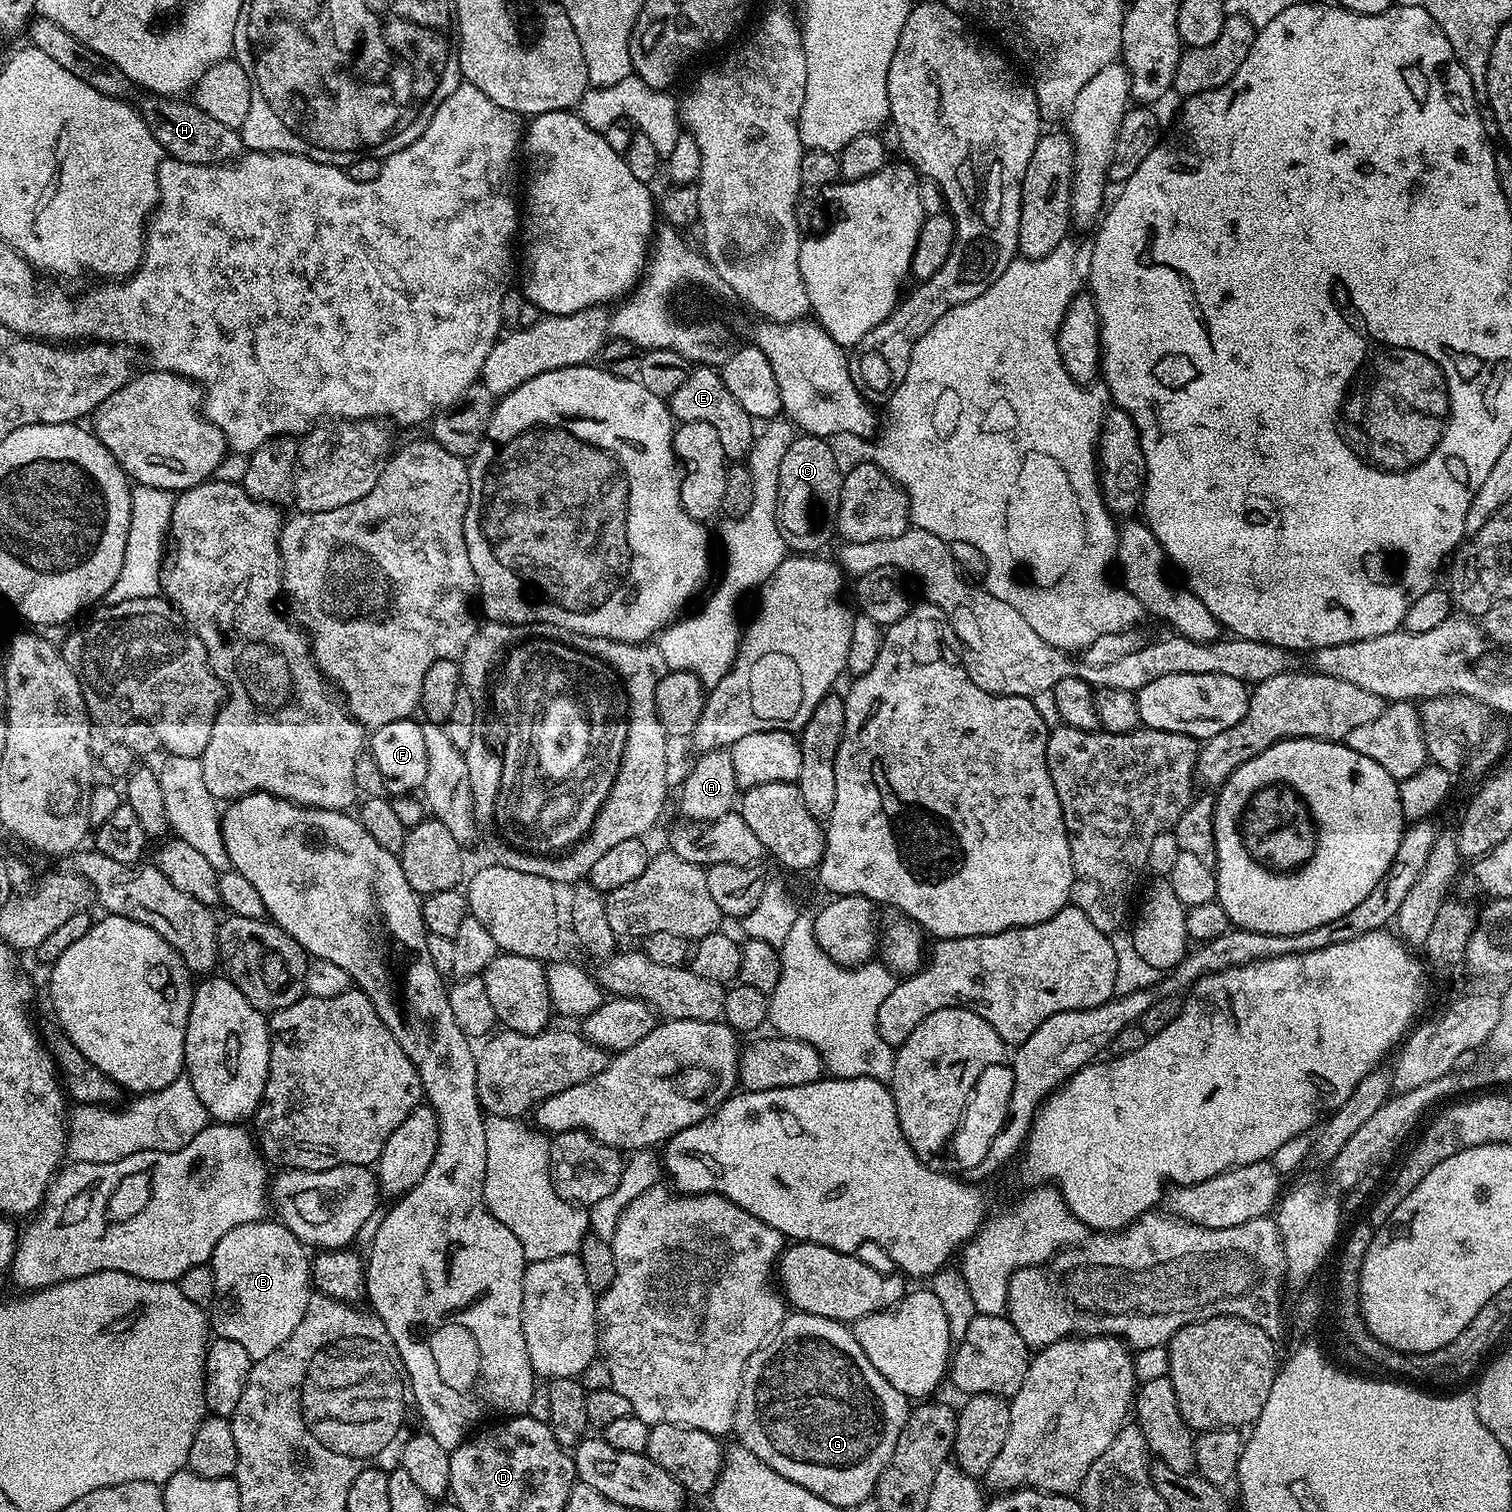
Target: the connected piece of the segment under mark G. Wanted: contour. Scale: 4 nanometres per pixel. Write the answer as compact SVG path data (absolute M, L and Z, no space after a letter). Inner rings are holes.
M793 1311L791 1314L785 1315L783 1324L772 1338L765 1342L748 1360L736 1407L734 1436L740 1439L737 1441L743 1447L749 1448L755 1456L762 1458L762 1462L766 1462L766 1466L770 1466L775 1472L782 1474L782 1478L790 1478L790 1482L798 1482L798 1486L810 1490L818 1498L822 1498L842 1510L848 1510L848 1508L858 1507L867 1496L869 1499L875 1493L878 1478L882 1474L882 1470L886 1470L886 1466L894 1454L898 1434L902 1434L902 1426L908 1420L909 1411L909 1397L894 1390L894 1386L890 1386L890 1382L886 1382L886 1378L882 1378L882 1374L878 1374L878 1370L874 1370L870 1358L866 1358L862 1346L858 1346L851 1327L845 1326L841 1321L822 1318L809 1312Z

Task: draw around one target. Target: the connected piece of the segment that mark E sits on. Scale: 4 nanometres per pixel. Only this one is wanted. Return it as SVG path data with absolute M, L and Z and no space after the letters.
M693 367L686 382L682 382L678 390L674 390L670 398L670 411L677 421L685 424L707 422L709 426L714 426L714 430L718 430L724 455L732 462L743 461L756 439L758 428L754 423L754 417L746 414L742 406L738 406L738 398L734 398L730 390L726 390L726 382L722 382L715 367Z

